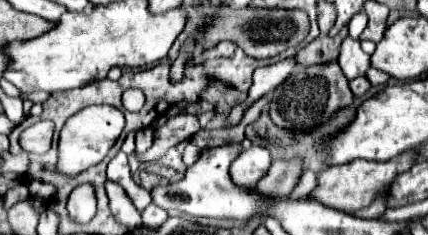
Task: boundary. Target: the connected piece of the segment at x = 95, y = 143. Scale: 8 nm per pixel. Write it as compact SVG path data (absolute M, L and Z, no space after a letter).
M90 105L72 115L60 131L56 171L66 177L76 177L92 165L98 165L108 155L112 145L118 141L120 133L124 131L124 123L124 113L110 105Z

